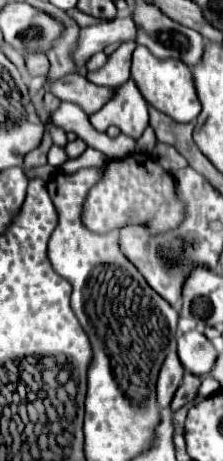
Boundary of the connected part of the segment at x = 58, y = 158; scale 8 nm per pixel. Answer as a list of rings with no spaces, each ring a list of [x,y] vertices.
[[[54,144],[54,146],[50,148],[50,152],[48,152],[48,164],[54,166],[54,168],[58,168],[58,166],[62,166],[66,160],[68,160],[68,158],[66,158],[64,148],[58,148],[58,146]]]

